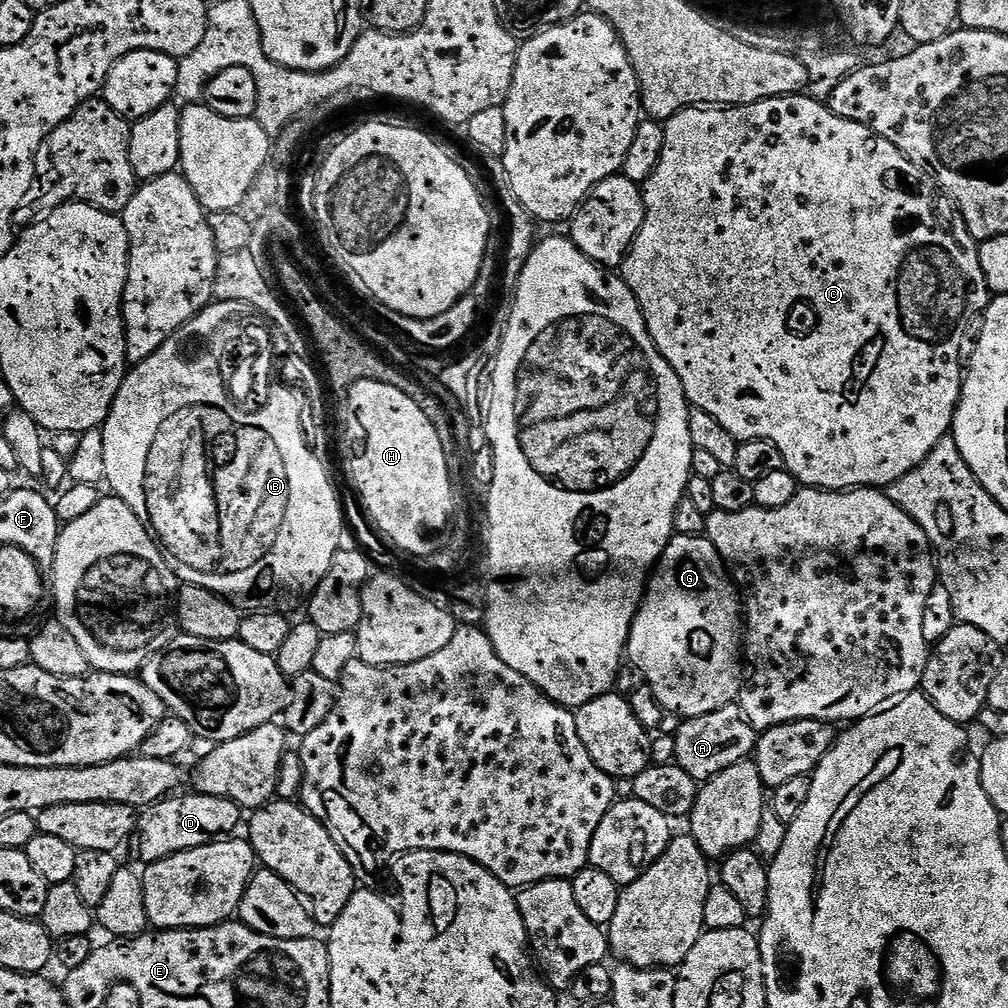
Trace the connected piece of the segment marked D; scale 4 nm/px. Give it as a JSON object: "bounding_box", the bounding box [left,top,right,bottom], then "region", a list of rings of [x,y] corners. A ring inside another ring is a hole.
{"bounding_box":[135,794,242,866],"region":[[[173,794],[156,804],[150,804],[138,816],[138,831],[135,833],[135,843],[140,843],[141,865],[147,866],[170,858],[179,852],[201,848],[219,840],[227,840],[240,824],[242,810],[234,802],[226,798],[213,796],[180,796]]]}

